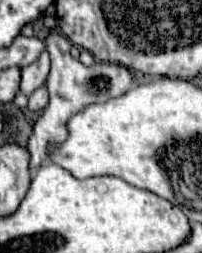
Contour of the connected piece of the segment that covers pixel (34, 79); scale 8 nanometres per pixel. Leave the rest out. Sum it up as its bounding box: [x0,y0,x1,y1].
[20,51,50,95]

